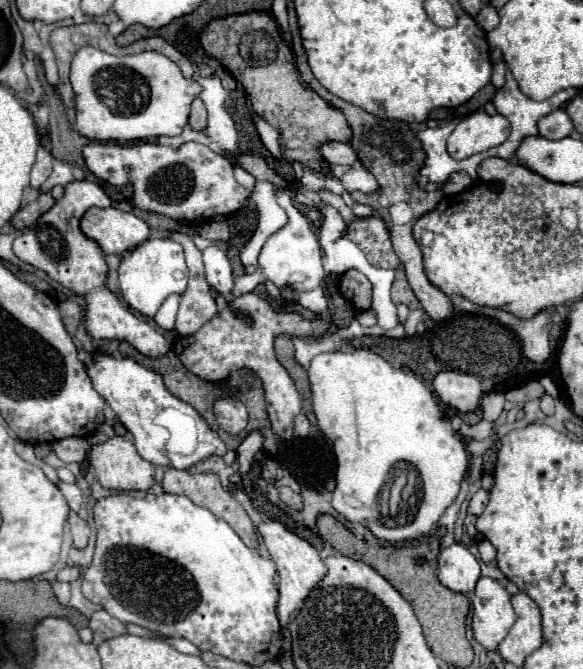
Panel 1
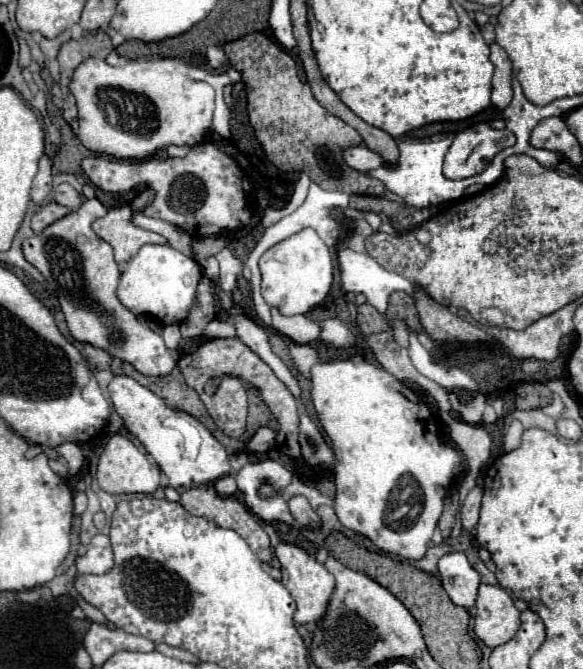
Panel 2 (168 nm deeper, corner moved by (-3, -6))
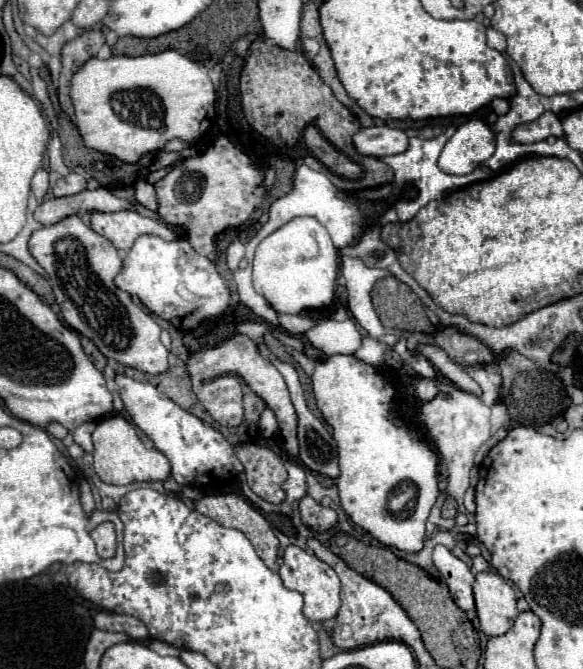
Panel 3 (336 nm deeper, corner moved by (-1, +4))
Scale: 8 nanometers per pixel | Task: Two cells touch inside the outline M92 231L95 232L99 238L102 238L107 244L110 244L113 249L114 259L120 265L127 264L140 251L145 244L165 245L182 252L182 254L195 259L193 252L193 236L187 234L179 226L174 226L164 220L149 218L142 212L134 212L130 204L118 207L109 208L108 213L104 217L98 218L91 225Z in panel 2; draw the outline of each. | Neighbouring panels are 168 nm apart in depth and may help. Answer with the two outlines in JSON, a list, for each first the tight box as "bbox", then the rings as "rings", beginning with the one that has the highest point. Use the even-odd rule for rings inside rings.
[{"bbox":[91,204,167,265],"rings":[[[130,204],[112,207],[91,225],[92,231],[112,246],[114,259],[120,265],[127,264],[145,244],[167,244],[166,238],[157,232],[135,226],[133,213]]]},{"bbox":[133,212,195,259],"rings":[[[134,212],[133,221],[135,226],[144,228],[145,230],[152,230],[152,232],[157,232],[157,234],[164,236],[170,247],[195,259],[193,252],[193,242],[195,239],[179,226],[174,226],[174,224],[170,224],[164,220],[149,218],[149,216],[145,216],[142,212]]]}]

